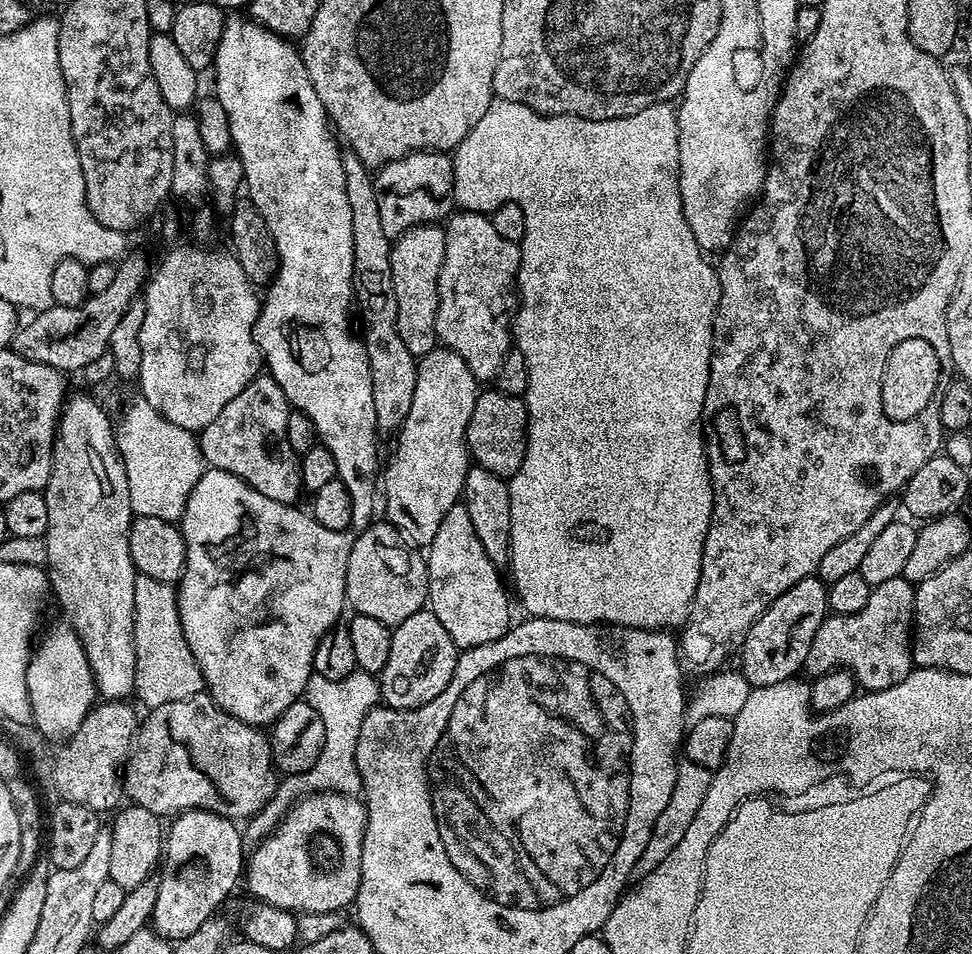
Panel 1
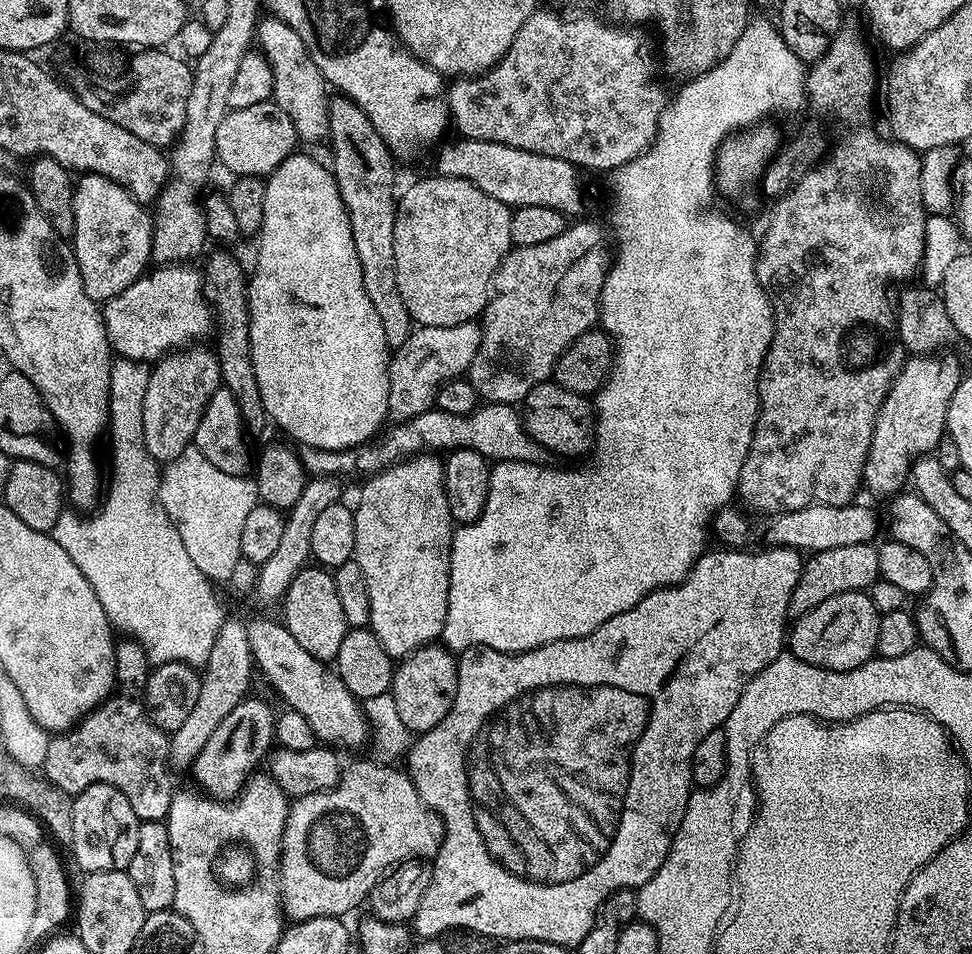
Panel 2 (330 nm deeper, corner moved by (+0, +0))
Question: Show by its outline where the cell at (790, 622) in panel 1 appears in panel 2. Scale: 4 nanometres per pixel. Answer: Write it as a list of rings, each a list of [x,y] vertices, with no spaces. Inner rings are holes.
[[[875,543],[837,546],[834,550],[813,552],[804,560],[804,569],[800,571],[798,586],[794,586],[794,590],[790,594],[789,617],[804,616],[832,595],[842,594],[846,591],[868,590],[879,579],[878,548]]]

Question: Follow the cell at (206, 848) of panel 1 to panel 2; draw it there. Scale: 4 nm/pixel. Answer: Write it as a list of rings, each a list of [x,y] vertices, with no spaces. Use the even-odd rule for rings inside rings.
[[[243,699],[226,715],[196,759],[194,773],[197,782],[201,784],[197,785],[213,800],[228,802],[239,796],[248,777],[259,769],[256,767],[262,764],[273,747],[276,735],[274,711],[266,701],[252,699]]]

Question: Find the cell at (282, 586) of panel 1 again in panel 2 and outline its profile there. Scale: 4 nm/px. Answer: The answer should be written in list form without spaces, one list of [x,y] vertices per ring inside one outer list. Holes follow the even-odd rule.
[[[300,155],[288,156],[286,162],[278,165],[264,180],[266,186],[266,210],[262,214],[264,224],[258,233],[260,245],[256,248],[256,273],[251,273],[248,282],[248,325],[254,378],[258,378],[258,391],[262,393],[262,402],[268,412],[269,421],[273,425],[277,424],[282,431],[289,432],[294,439],[301,440],[299,442],[301,445],[322,450],[356,448],[359,444],[371,441],[385,427],[388,420],[390,349],[386,342],[386,334],[382,331],[382,321],[378,319],[378,313],[374,310],[370,297],[366,295],[366,286],[362,283],[362,262],[358,262],[358,250],[354,250],[354,234],[350,234],[350,218],[338,194],[336,179],[332,177],[331,171],[325,165],[323,168],[314,157]]]

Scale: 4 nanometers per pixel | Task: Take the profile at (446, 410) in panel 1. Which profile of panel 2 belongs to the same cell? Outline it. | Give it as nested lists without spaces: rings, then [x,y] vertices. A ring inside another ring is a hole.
[[[421,454],[379,472],[367,481],[360,492],[360,501],[354,504],[356,525],[355,561],[366,582],[370,598],[370,627],[382,642],[386,654],[403,658],[412,652],[435,644],[444,635],[448,613],[448,587],[450,586],[450,554],[454,521],[444,489],[444,460],[436,454]]]

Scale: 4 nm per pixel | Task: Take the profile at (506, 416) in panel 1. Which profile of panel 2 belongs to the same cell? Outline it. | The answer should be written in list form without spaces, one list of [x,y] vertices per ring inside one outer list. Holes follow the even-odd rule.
[[[554,382],[534,386],[522,402],[526,430],[550,454],[584,456],[593,451],[596,442],[596,410],[588,396],[566,390]]]

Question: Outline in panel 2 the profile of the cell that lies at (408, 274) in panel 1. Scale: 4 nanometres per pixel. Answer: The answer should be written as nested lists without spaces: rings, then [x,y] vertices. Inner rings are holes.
[[[429,174],[425,180],[416,180],[401,191],[396,205],[394,222],[394,266],[398,266],[398,290],[406,310],[419,327],[458,326],[467,320],[476,320],[487,309],[494,288],[496,273],[504,257],[514,245],[510,238],[510,218],[513,209],[482,194],[478,186],[462,178]]]

